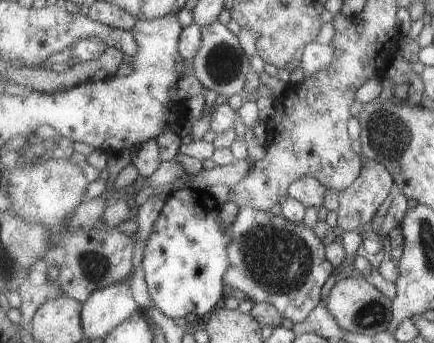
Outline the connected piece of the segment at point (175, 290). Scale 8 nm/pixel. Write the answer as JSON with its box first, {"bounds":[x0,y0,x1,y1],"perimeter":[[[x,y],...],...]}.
{"bounds":[142,188,233,320],"perimeter":[[[181,188],[169,196],[157,221],[153,223],[151,237],[145,245],[142,269],[151,301],[166,317],[177,320],[179,317],[187,317],[189,313],[207,315],[216,309],[217,303],[224,297],[223,279],[231,267],[229,245],[233,241],[233,225],[222,227],[220,209],[220,205],[207,190]]]}

